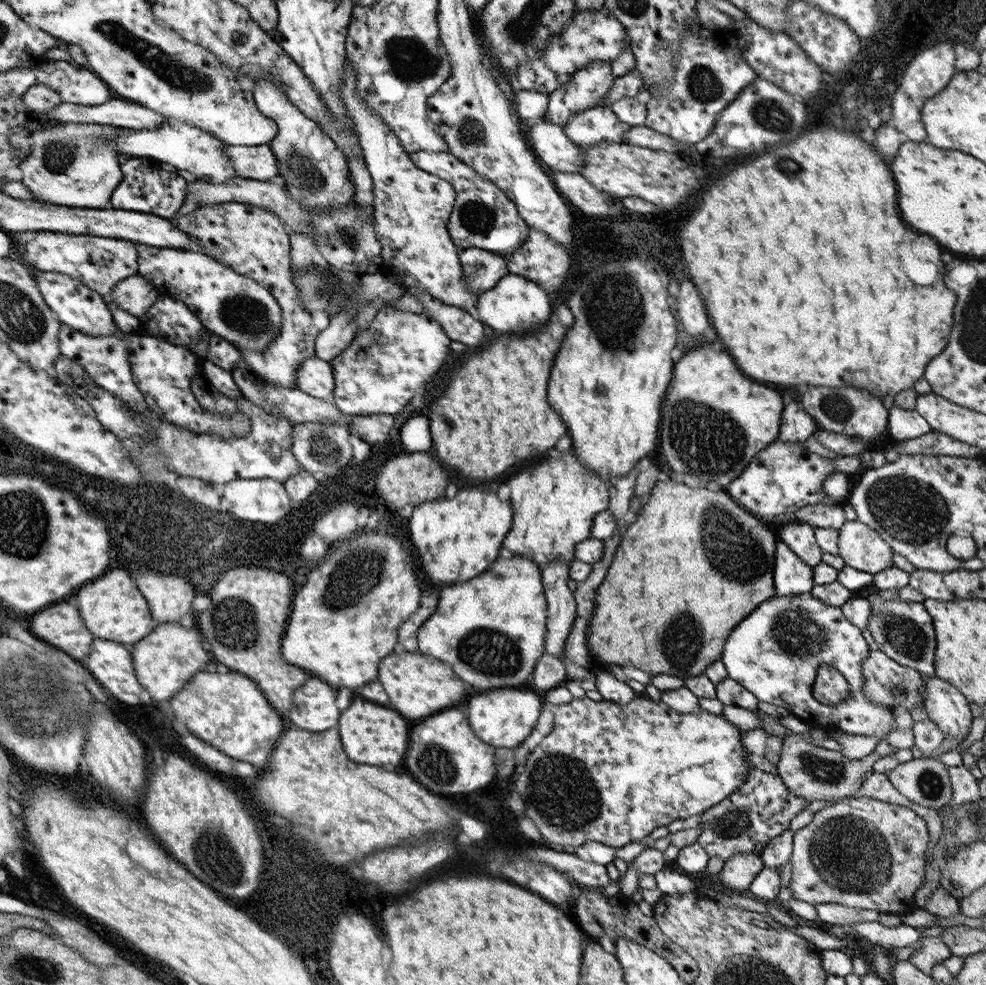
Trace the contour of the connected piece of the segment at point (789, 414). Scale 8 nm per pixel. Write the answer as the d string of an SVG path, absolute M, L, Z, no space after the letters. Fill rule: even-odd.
M789 402L782 408L777 440L781 442L803 443L817 431L816 422L803 408Z

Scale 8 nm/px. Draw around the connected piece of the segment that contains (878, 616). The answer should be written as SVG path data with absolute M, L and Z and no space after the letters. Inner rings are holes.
M878 595L867 596L871 605L871 616L867 620L867 630L877 644L878 650L901 666L917 671L919 674L933 676L933 658L935 658L935 631L933 623L923 604L919 602L901 602L898 598L882 600Z

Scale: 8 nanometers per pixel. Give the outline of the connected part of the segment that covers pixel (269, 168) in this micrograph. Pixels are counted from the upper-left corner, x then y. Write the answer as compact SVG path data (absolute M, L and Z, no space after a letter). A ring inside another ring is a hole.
M228 146L225 148L228 164L236 176L257 181L277 180L276 160L269 146Z

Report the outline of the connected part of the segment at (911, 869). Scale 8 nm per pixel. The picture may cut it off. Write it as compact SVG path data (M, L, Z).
M847 796L814 812L807 825L792 833L792 849L788 860L791 864L791 879L788 888L793 899L813 906L831 903L878 913L909 914L917 910L913 893L924 879L927 846L929 834L925 829L925 821L911 809L869 797Z

